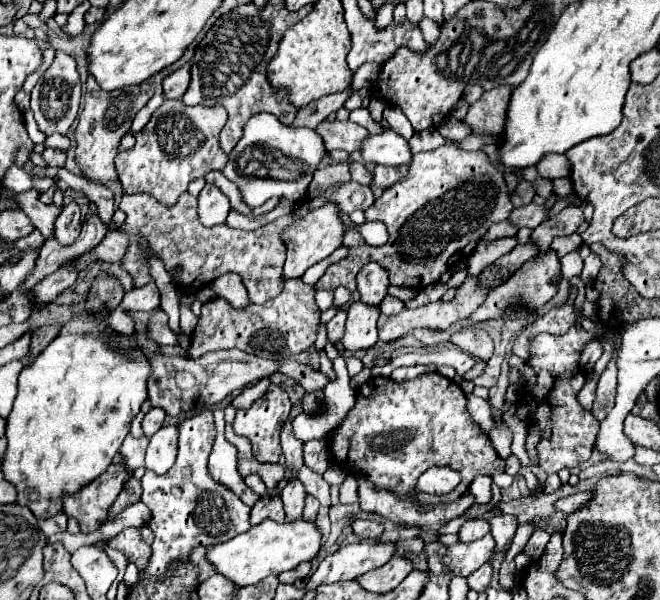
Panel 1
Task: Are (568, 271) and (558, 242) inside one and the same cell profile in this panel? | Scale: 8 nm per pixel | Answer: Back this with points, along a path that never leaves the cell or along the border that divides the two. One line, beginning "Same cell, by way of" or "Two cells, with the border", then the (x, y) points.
Two cells, with the border (561, 259), (566, 254), (569, 254), (570, 252), (573, 252), (574, 250), (577, 250), (580, 247)

